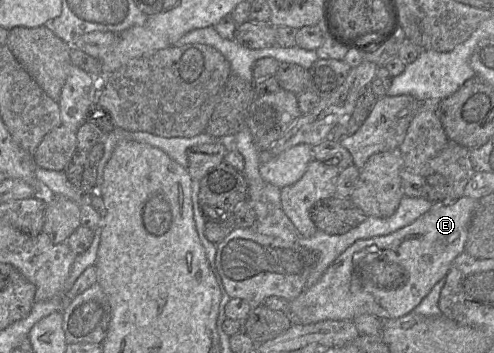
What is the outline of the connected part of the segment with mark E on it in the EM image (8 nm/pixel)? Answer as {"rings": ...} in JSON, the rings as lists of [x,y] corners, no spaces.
{"rings":[[[462,196],[452,203],[434,203],[428,212],[417,218],[414,222],[389,235],[356,241],[334,260],[334,262],[327,268],[321,278],[313,286],[306,288],[297,298],[289,302],[288,315],[292,325],[307,325],[324,320],[353,320],[355,317],[362,314],[375,315],[383,320],[400,318],[409,314],[429,294],[436,283],[446,276],[454,259],[465,251],[468,226],[476,209],[477,203],[478,200],[467,196]]]}

